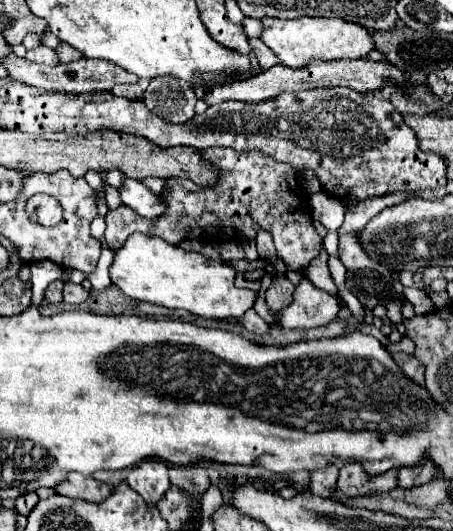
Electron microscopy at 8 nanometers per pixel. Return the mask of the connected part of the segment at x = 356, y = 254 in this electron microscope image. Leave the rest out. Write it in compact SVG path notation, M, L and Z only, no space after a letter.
M346 233L340 237L340 259L348 271L376 267L374 261L368 257L368 253L362 249L358 233Z

